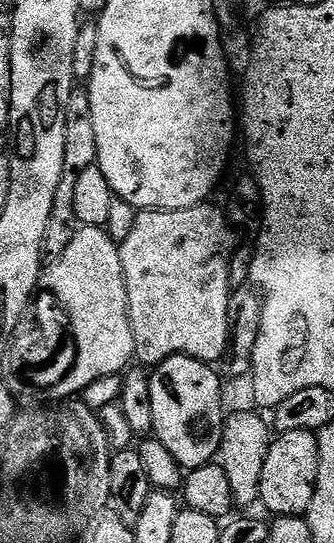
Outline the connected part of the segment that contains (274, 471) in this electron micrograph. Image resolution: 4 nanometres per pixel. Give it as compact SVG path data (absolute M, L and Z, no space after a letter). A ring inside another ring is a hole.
M295 429L280 434L270 444L263 463L260 504L270 509L270 514L295 517L309 512L309 504L317 489L318 434L311 429ZM278 440L278 441L277 441Z

